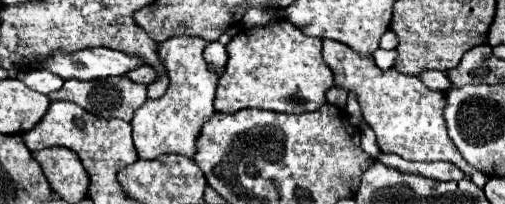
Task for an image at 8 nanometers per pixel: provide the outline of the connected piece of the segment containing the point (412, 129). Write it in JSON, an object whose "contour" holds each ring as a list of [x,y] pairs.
{"contour":[[[324,40],[324,60],[334,72],[334,84],[352,90],[358,96],[362,106],[364,120],[376,134],[376,144],[382,152],[398,154],[406,160],[420,160],[420,162],[434,162],[444,160],[456,164],[478,188],[484,188],[488,176],[474,170],[456,150],[454,142],[446,132],[446,124],[442,118],[442,110],[446,106],[446,96],[442,92],[434,92],[426,88],[420,78],[406,76],[394,72],[392,68],[382,72],[372,58],[356,54],[342,42]]]}

